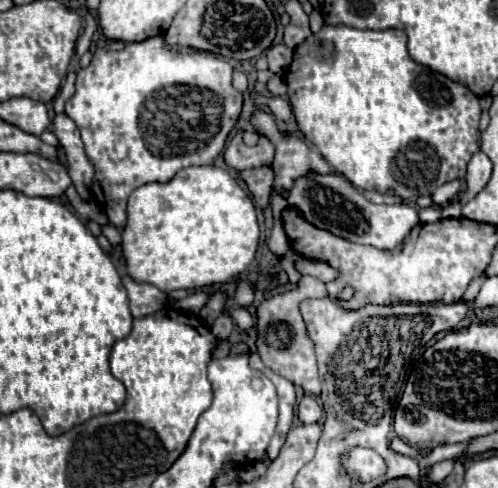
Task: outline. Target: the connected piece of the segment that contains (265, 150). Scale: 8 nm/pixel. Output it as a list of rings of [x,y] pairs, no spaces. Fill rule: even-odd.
[[[240,132],[228,142],[224,150],[226,164],[236,170],[240,170],[240,166],[248,166],[248,168],[272,166],[272,158],[274,158],[272,142],[260,142],[256,146],[246,146]]]

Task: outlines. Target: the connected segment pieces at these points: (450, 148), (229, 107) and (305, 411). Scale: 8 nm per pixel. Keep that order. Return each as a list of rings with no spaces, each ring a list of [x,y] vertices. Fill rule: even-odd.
[[[344,24],[322,26],[318,34],[312,34],[294,50],[286,84],[300,132],[304,132],[336,172],[344,174],[360,190],[392,190],[402,198],[414,200],[416,196],[430,196],[448,180],[466,176],[468,160],[480,150],[478,122],[482,110],[478,96],[464,84],[414,62],[406,44],[408,36],[398,28],[358,30]],[[412,174],[418,180],[404,182]]]
[[[154,36],[154,38],[138,42],[138,44],[128,42],[124,46],[124,50],[120,50],[120,52],[114,52],[114,50],[108,50],[108,48],[98,48],[94,52],[94,58],[92,58],[90,66],[82,68],[76,76],[76,94],[66,102],[66,114],[76,122],[78,130],[82,134],[86,154],[88,154],[88,158],[92,160],[92,164],[96,168],[92,196],[100,204],[100,208],[106,212],[110,224],[114,224],[120,230],[126,226],[126,220],[128,220],[126,200],[132,194],[132,190],[136,190],[144,184],[150,184],[150,182],[168,182],[182,168],[214,162],[214,158],[222,152],[222,148],[226,144],[226,138],[228,138],[230,130],[236,126],[240,110],[242,110],[242,94],[238,90],[234,90],[234,86],[232,86],[232,72],[234,72],[234,68],[222,56],[216,56],[216,54],[210,54],[210,52],[200,52],[200,50],[172,50],[164,44],[162,36]]]
[[[302,396],[298,400],[298,418],[304,424],[312,424],[318,422],[322,416],[322,406],[318,406],[314,396]]]

